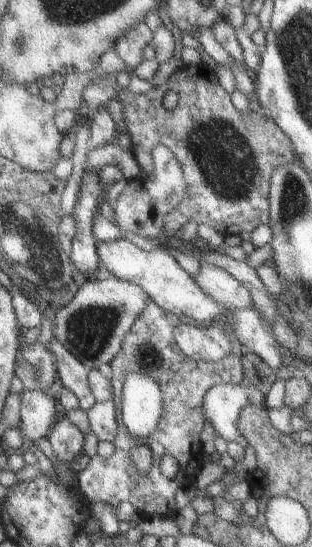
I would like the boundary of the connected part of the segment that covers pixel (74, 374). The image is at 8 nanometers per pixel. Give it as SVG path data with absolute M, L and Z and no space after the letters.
M54 336L48 340L46 348L54 356L56 374L62 386L74 394L80 410L90 409L95 399L87 386L89 370L82 366L72 354L64 350Z

